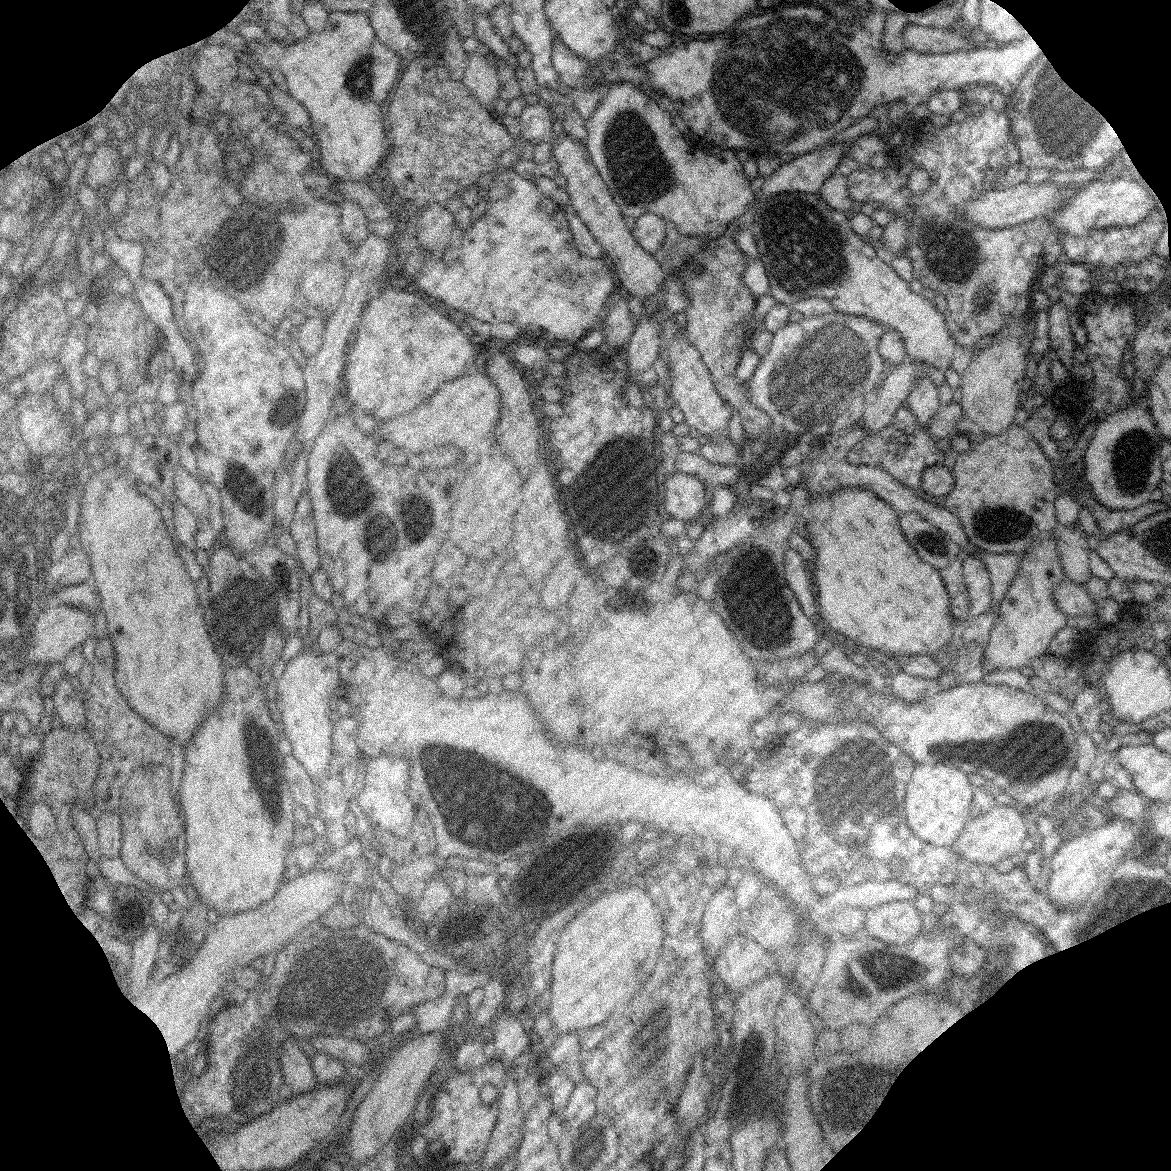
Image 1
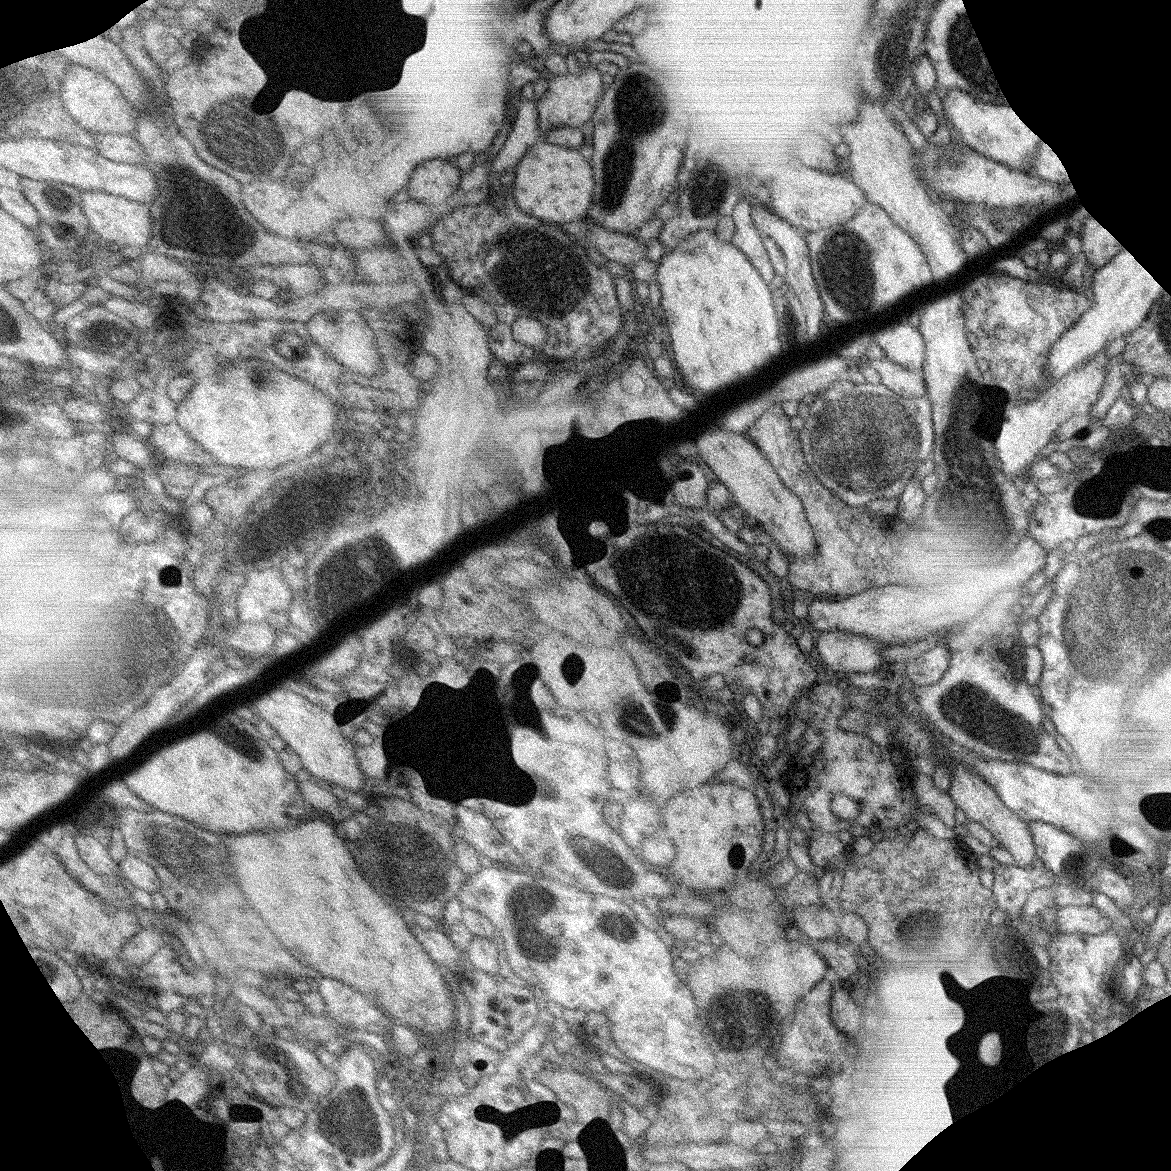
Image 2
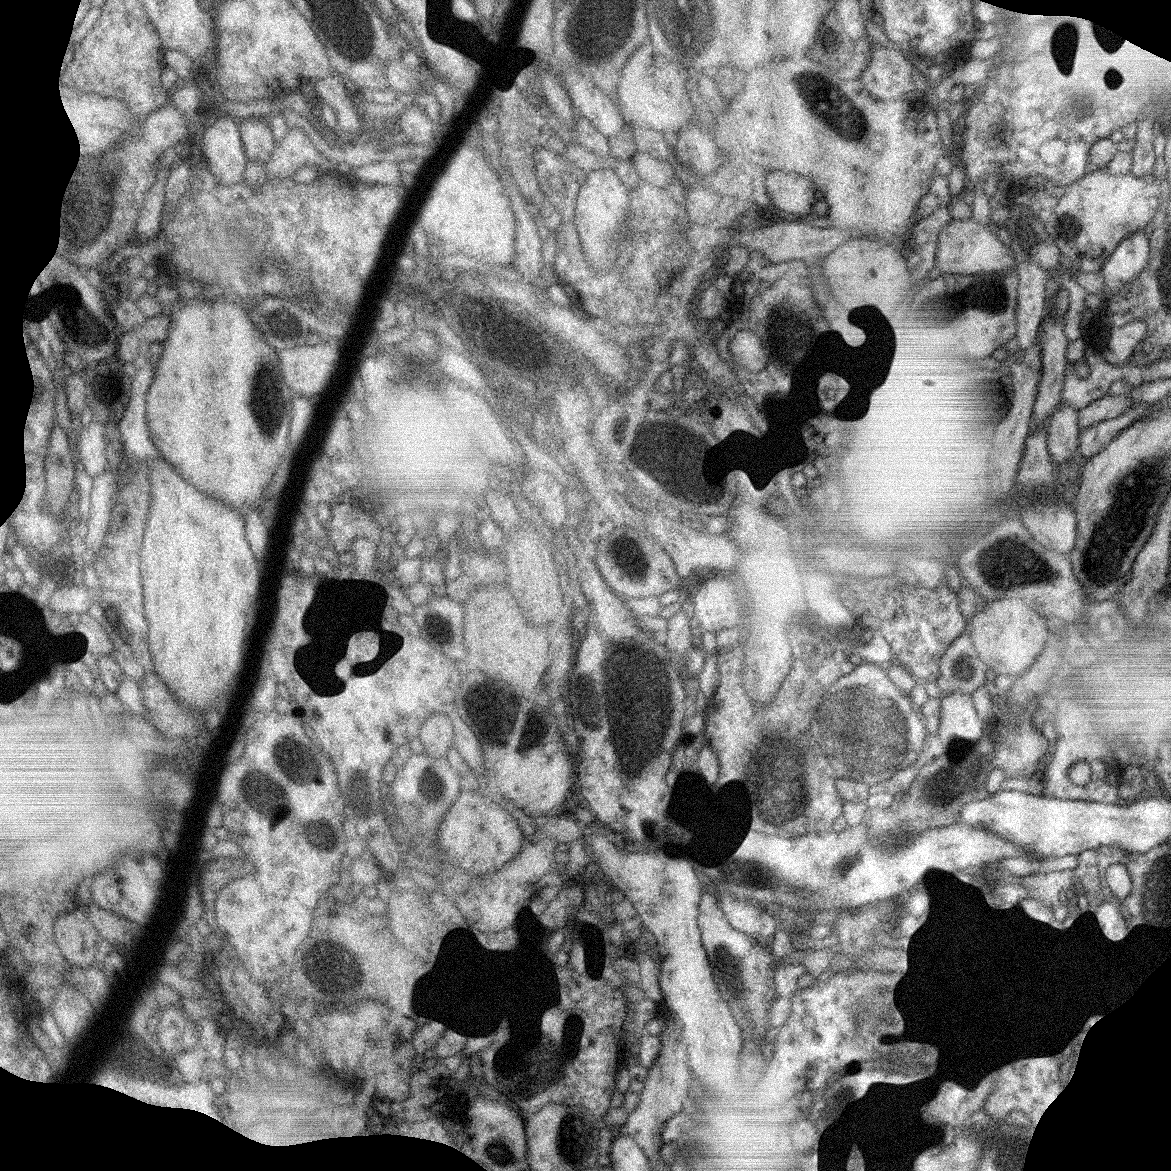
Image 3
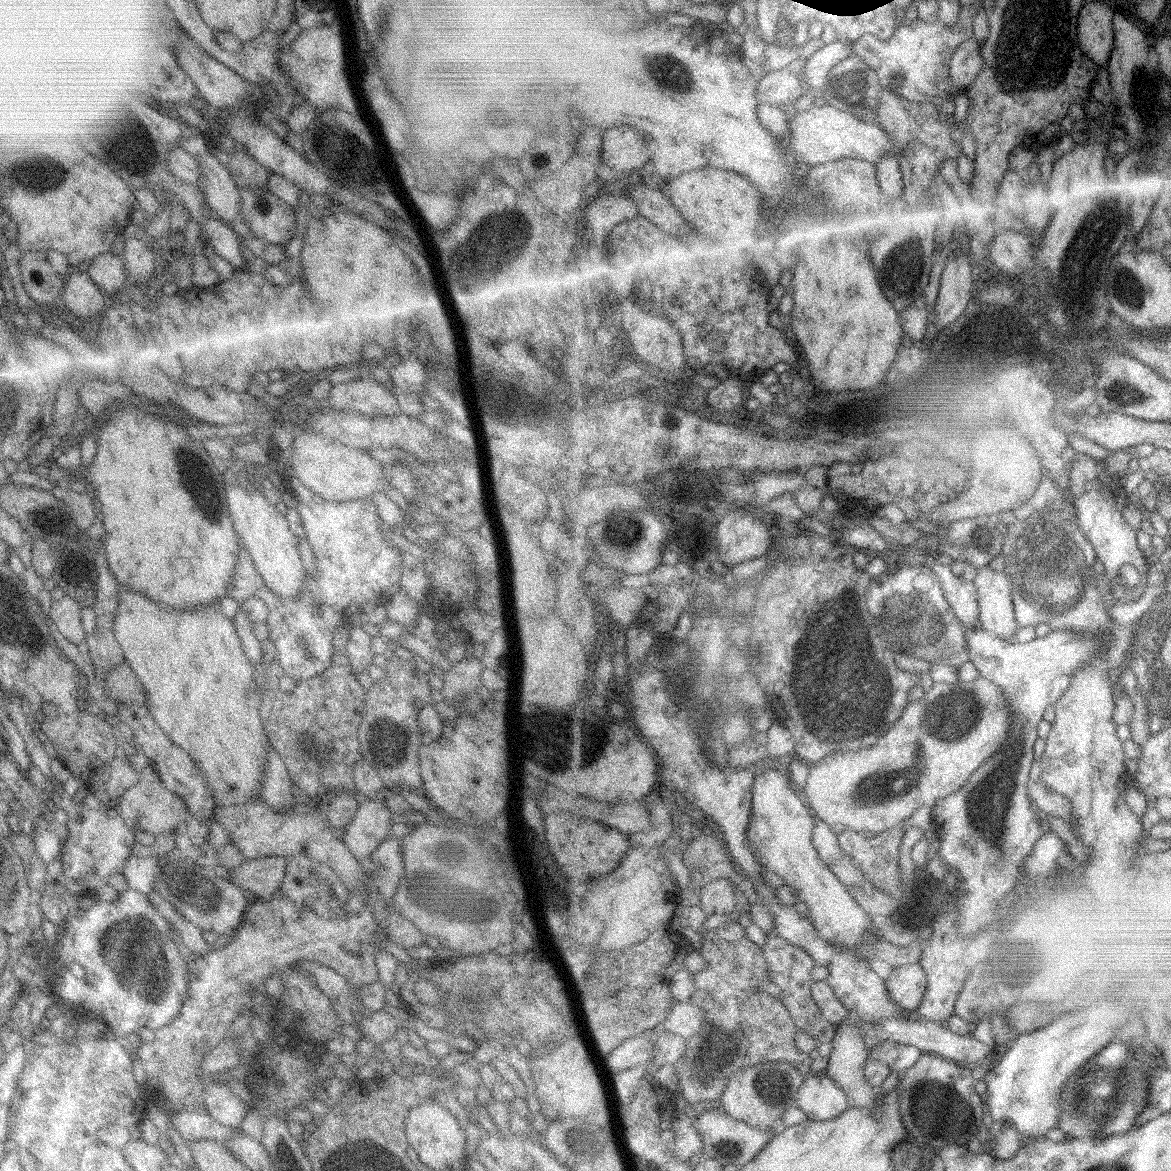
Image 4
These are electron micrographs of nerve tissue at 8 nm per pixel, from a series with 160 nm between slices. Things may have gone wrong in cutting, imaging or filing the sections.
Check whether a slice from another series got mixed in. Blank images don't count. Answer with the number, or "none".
none

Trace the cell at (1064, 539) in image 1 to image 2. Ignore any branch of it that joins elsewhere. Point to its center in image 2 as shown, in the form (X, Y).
(813, 149)

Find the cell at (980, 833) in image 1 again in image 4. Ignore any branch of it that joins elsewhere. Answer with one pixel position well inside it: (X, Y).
(822, 134)

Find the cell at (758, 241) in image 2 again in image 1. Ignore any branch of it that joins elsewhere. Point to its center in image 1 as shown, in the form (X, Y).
(956, 583)

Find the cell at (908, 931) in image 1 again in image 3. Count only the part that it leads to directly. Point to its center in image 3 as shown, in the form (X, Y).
(792, 194)

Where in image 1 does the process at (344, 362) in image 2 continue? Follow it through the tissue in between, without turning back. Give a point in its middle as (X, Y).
(720, 919)

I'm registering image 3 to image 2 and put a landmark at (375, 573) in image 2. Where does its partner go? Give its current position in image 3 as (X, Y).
(443, 377)

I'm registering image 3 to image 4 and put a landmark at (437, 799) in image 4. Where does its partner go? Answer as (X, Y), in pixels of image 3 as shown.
(316, 717)

